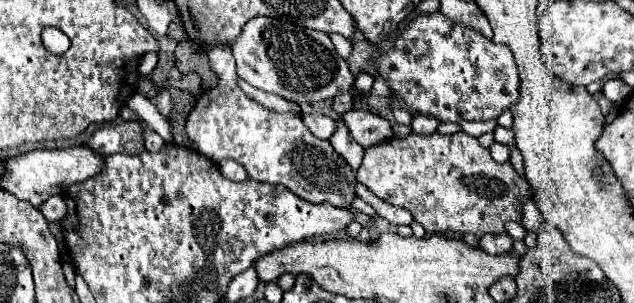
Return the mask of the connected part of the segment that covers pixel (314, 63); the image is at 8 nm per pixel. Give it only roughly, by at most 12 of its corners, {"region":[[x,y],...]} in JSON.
{"region":[[256,16],[242,80],[296,104],[354,90],[324,32]]}

